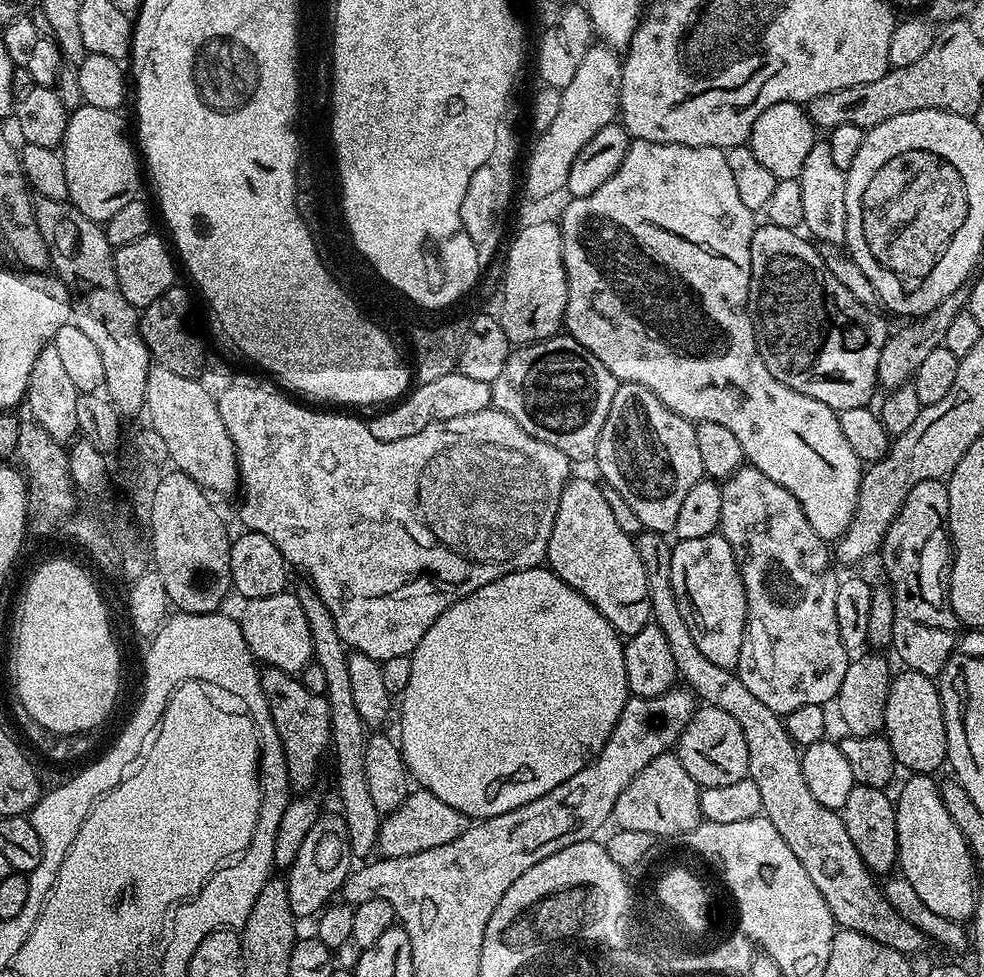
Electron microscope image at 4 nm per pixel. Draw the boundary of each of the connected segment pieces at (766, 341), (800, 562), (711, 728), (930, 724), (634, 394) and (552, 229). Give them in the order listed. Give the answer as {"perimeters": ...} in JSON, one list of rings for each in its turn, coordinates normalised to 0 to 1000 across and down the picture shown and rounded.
{"perimeters":[[[[779,227],[773,229],[773,233],[771,230],[765,236],[764,247],[762,248],[762,272],[764,273],[764,279],[762,280],[762,297],[760,298],[760,317],[764,321],[764,333],[768,343],[770,362],[774,362],[774,371],[778,371],[778,379],[783,379],[783,383],[787,383],[787,387],[791,387],[791,391],[811,399],[811,403],[819,403],[823,407],[831,407],[831,411],[839,411],[839,416],[847,418],[851,424],[856,420],[883,417],[887,412],[885,410],[886,404],[892,401],[892,390],[890,388],[892,383],[892,362],[899,350],[902,349],[904,335],[902,336],[901,330],[896,324],[889,323],[881,315],[881,310],[878,307],[868,305],[864,301],[864,297],[860,297],[860,293],[856,293],[856,289],[852,289],[852,285],[848,285],[845,276],[837,271],[837,262],[834,259],[829,259],[830,251],[824,245],[818,244],[816,241],[813,243],[814,238],[804,233],[787,231]]],[[[754,477],[732,495],[732,506],[734,524],[730,545],[742,557],[756,597],[760,621],[754,665],[746,685],[748,691],[754,694],[758,706],[762,706],[766,714],[794,731],[811,727],[811,723],[845,722],[856,702],[856,694],[860,694],[864,668],[856,661],[852,633],[848,629],[854,594],[849,583],[841,581],[842,558],[827,547],[827,538],[819,534],[819,526],[815,526],[815,518],[811,518],[807,506],[778,489],[774,481]]],[[[721,721],[708,724],[687,758],[685,769],[697,792],[701,792],[701,796],[705,796],[712,807],[743,805],[745,800],[760,797],[758,755],[754,752],[754,743],[750,743],[738,727],[730,727]]],[[[922,686],[908,691],[907,700],[902,703],[900,714],[900,735],[898,736],[898,749],[909,768],[909,776],[916,787],[924,786],[927,792],[951,792],[955,785],[960,785],[963,776],[963,760],[961,759],[961,743],[957,731],[955,705],[952,697],[945,692],[938,692],[932,688]]],[[[627,392],[624,411],[620,411],[620,424],[612,436],[604,475],[610,478],[614,486],[614,495],[628,502],[632,510],[640,517],[640,522],[648,526],[651,537],[660,545],[679,547],[683,545],[685,534],[689,534],[689,522],[705,493],[716,490],[713,469],[709,462],[707,434],[702,430],[685,424],[657,395],[651,393]]],[[[557,225],[537,229],[516,254],[516,271],[512,274],[512,300],[508,303],[506,327],[514,338],[517,353],[544,352],[556,344],[566,343],[573,331],[577,290],[573,284],[573,265],[569,263],[569,230]]]]}

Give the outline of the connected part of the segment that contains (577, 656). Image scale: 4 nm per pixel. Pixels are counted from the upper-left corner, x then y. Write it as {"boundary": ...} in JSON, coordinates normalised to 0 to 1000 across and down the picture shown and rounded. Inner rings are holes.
{"boundary":[[[546,579],[526,583],[482,604],[474,612],[461,616],[449,629],[429,649],[429,657],[417,672],[417,698],[413,698],[413,706],[409,709],[411,716],[407,721],[407,753],[404,760],[407,771],[415,785],[418,797],[423,798],[430,810],[441,813],[441,817],[449,817],[453,825],[461,825],[472,835],[481,840],[497,839],[499,835],[514,833],[526,825],[535,825],[535,821],[543,821],[543,817],[551,817],[563,805],[571,805],[575,796],[583,796],[587,788],[597,784],[603,776],[616,764],[628,735],[632,731],[632,723],[636,723],[639,714],[636,698],[636,678],[634,677],[634,659],[629,647],[623,645],[620,637],[608,628],[608,624],[587,604],[575,600],[567,588],[563,588],[556,579]]]}

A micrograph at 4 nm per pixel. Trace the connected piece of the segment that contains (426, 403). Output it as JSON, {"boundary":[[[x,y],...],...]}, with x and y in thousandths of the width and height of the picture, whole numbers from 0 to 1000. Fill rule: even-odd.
{"boundary":[[[466,379],[450,384],[441,391],[424,392],[405,411],[391,417],[379,430],[373,431],[376,444],[388,452],[404,452],[404,448],[417,448],[425,440],[433,440],[443,430],[470,428],[470,424],[486,424],[486,420],[500,417],[500,394],[485,391]]]}

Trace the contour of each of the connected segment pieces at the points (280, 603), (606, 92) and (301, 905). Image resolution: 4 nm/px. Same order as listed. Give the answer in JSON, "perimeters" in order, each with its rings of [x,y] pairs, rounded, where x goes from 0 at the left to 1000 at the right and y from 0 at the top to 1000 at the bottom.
{"perimeters":[[[[300,605],[274,608],[274,612],[254,614],[247,620],[248,627],[242,631],[244,644],[250,653],[250,661],[265,681],[304,690],[312,680],[318,679],[315,641],[311,641],[311,628],[307,628],[307,618]]],[[[613,43],[603,44],[600,51],[596,51],[596,59],[591,59],[587,73],[579,88],[571,91],[570,106],[567,107],[567,117],[563,125],[554,135],[544,141],[545,148],[537,160],[537,181],[533,188],[541,201],[561,201],[565,195],[572,193],[577,187],[579,170],[583,170],[583,162],[612,133],[612,129],[623,126],[630,114],[630,72],[631,58],[627,50],[619,49]]],[[[327,833],[315,845],[315,854],[307,858],[307,867],[303,869],[303,878],[299,878],[297,887],[292,889],[293,918],[298,938],[320,939],[333,928],[337,917],[349,910],[354,894],[360,887],[360,877],[356,866],[356,854],[352,854],[352,841],[345,833]]]]}

